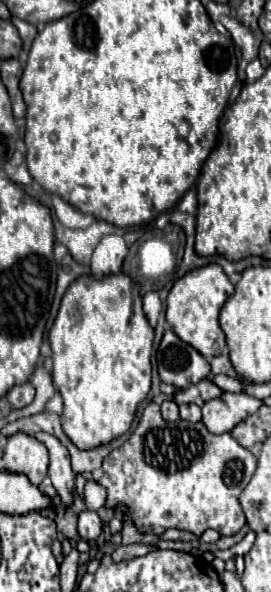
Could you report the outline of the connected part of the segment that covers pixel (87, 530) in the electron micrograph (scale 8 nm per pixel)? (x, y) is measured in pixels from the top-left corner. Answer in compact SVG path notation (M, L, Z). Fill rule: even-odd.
M84 510L78 518L78 532L84 540L96 540L102 532L102 520L94 510Z

